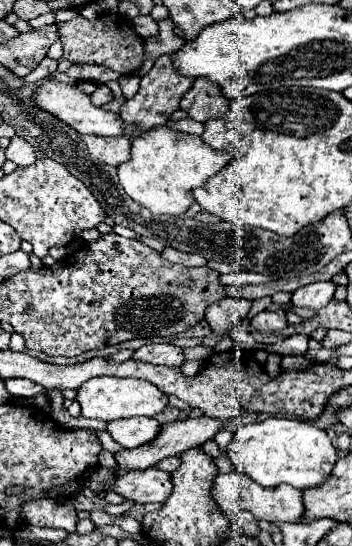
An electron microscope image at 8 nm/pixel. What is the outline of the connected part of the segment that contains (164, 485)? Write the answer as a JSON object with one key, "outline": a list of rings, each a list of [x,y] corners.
{"outline":[[[159,468],[135,470],[117,478],[115,492],[137,504],[165,502],[173,492],[173,482],[171,474]]]}

